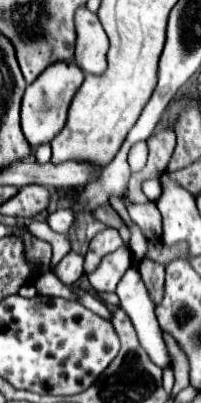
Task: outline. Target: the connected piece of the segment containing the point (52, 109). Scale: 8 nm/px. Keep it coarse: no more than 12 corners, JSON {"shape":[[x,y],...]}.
{"shape":[[51,66],[21,104],[31,148],[65,126],[83,84],[79,66]]}

